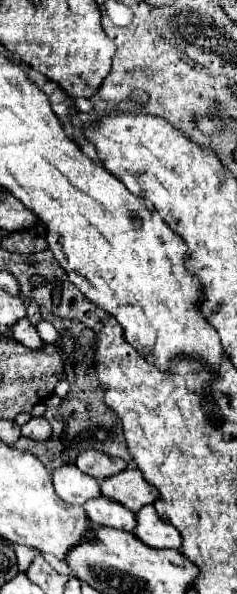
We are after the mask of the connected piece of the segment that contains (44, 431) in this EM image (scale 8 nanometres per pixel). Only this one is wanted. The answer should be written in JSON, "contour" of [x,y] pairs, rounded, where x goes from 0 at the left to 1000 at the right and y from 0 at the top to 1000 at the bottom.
{"contour":[[[135,704],[118,714],[93,717],[93,734],[110,737],[135,737],[135,741],[203,741],[219,731],[219,721],[211,714],[194,710],[194,704]]]}

